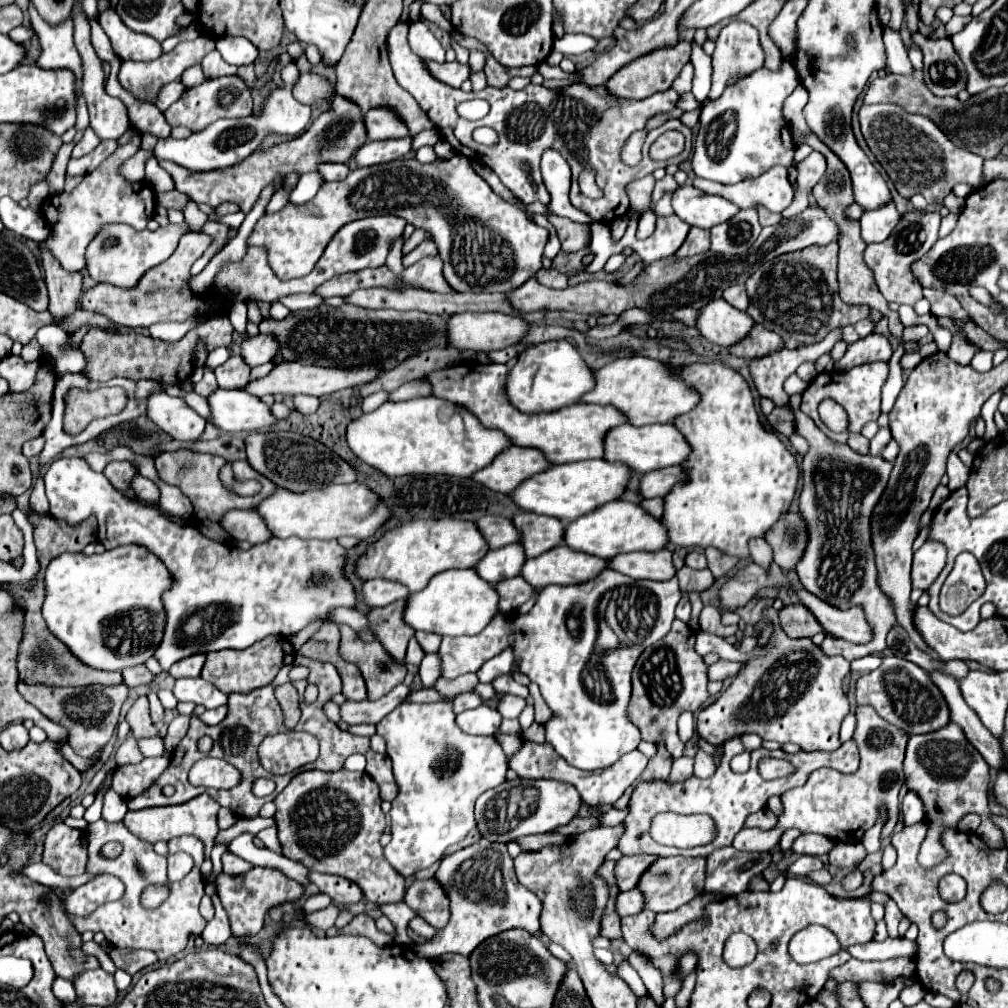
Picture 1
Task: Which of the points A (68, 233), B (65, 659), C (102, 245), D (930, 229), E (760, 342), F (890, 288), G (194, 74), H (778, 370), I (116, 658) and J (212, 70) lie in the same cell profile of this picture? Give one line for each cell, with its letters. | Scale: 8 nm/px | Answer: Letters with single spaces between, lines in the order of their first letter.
A
B
C
D F
E
G
H
I
J

